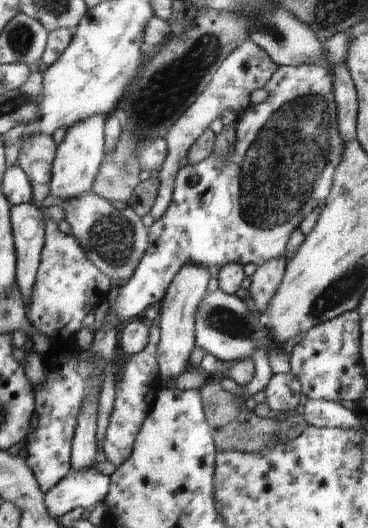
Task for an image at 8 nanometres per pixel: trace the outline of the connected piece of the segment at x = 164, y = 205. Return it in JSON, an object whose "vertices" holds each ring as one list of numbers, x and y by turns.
{"vertices":[[249,38,236,49,233,49,229,56,225,57,213,75,213,84,209,84,209,92,202,92,196,100,197,104,193,104,193,108,189,107,170,126,166,137,164,137,168,146,168,153,162,167,158,170,160,185,153,208,150,210,150,214,155,220,161,218,172,204,175,180,180,170,179,161,187,156,192,144,196,142,196,138,209,127,215,118,221,118,223,110,230,110,239,116,241,112,251,106,251,99,249,99,251,92,258,88,264,88,265,83,277,69,278,65,271,60,271,57]]}

